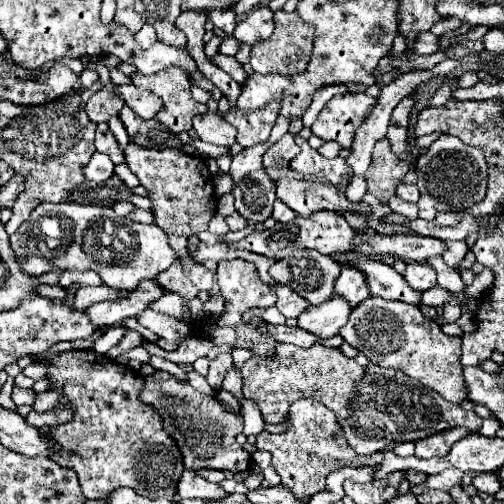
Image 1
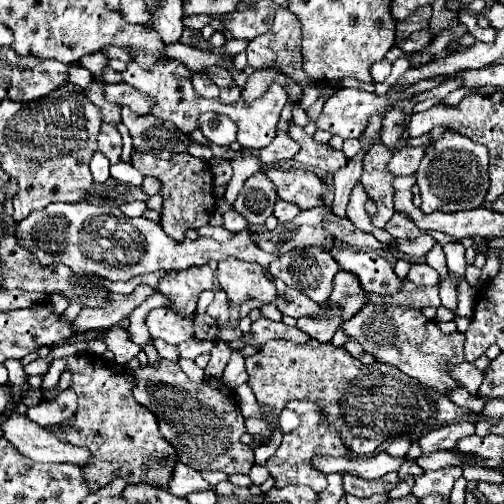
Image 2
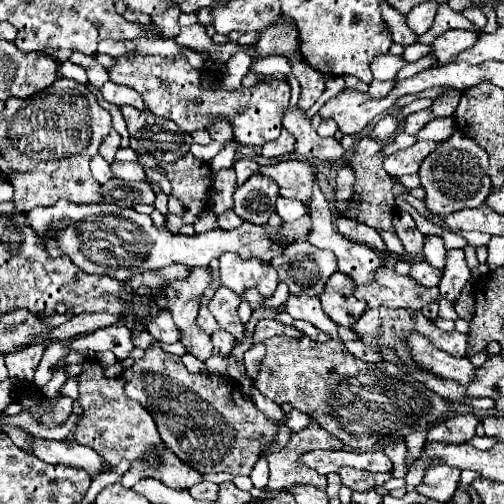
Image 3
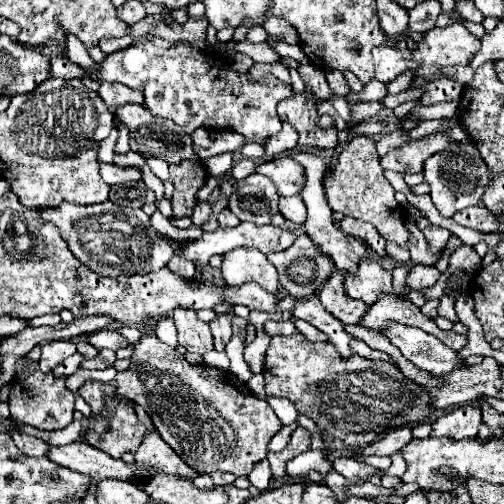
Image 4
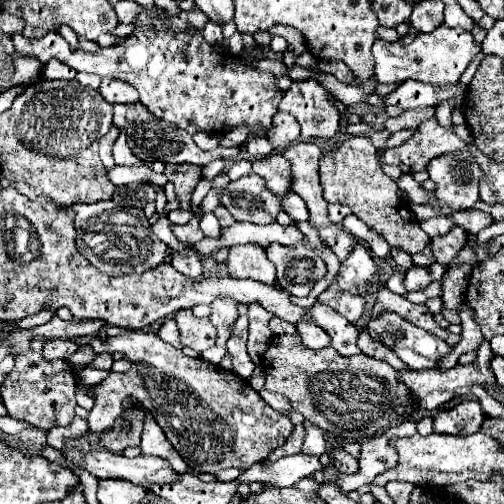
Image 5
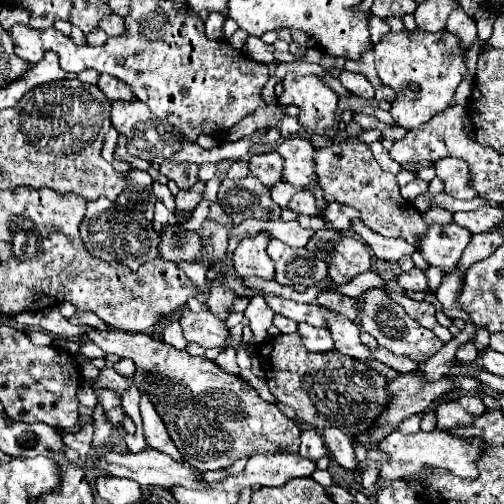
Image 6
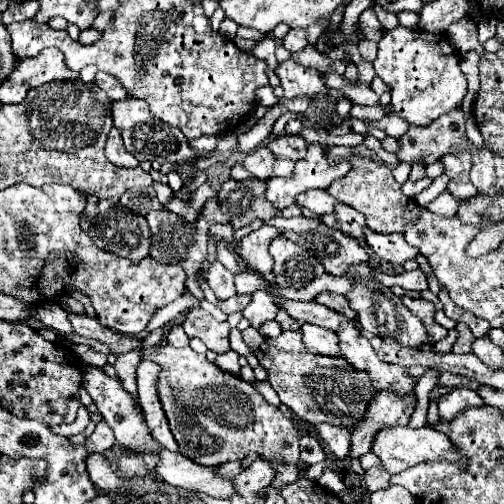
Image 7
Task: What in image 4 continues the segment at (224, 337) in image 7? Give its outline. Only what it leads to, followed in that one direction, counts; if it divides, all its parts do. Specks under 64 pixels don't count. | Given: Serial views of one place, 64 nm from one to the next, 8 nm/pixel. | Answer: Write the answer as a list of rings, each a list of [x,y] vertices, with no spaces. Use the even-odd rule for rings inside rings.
[[[176,308],[172,312],[172,318],[178,328],[178,344],[184,346],[188,352],[196,352],[204,356],[212,350],[212,332],[210,326],[198,320],[196,312],[192,308]]]

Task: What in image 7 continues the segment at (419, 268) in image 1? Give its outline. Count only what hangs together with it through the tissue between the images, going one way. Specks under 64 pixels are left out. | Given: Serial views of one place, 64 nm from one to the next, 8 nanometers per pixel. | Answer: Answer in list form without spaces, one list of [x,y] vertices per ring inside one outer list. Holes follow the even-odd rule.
[[[416,268],[412,272],[402,272],[398,276],[388,276],[388,274],[378,270],[378,280],[384,286],[400,286],[404,290],[418,290],[418,292],[422,292],[422,290],[428,288],[426,274],[420,268]]]

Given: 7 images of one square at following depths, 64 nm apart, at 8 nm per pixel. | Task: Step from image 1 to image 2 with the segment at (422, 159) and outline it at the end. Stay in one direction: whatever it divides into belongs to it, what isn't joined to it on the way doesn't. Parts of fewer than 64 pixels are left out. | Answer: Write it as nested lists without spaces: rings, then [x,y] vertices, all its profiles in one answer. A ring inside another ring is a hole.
[[[446,130],[444,136],[440,136],[436,142],[432,142],[416,170],[418,188],[422,206],[420,210],[424,214],[432,214],[436,210],[442,212],[458,212],[458,210],[472,210],[478,208],[484,202],[484,196],[488,192],[488,150],[468,140],[466,136],[460,136],[456,132]]]

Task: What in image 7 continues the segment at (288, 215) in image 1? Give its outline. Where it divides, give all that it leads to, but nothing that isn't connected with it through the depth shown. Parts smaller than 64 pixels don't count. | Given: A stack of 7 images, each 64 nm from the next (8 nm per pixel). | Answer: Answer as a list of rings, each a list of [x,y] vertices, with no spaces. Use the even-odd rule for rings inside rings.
[[[308,190],[308,192],[302,192],[300,196],[296,196],[294,202],[296,202],[296,206],[308,208],[310,212],[314,212],[318,216],[324,216],[324,214],[332,212],[334,206],[336,206],[336,200],[326,190]]]

